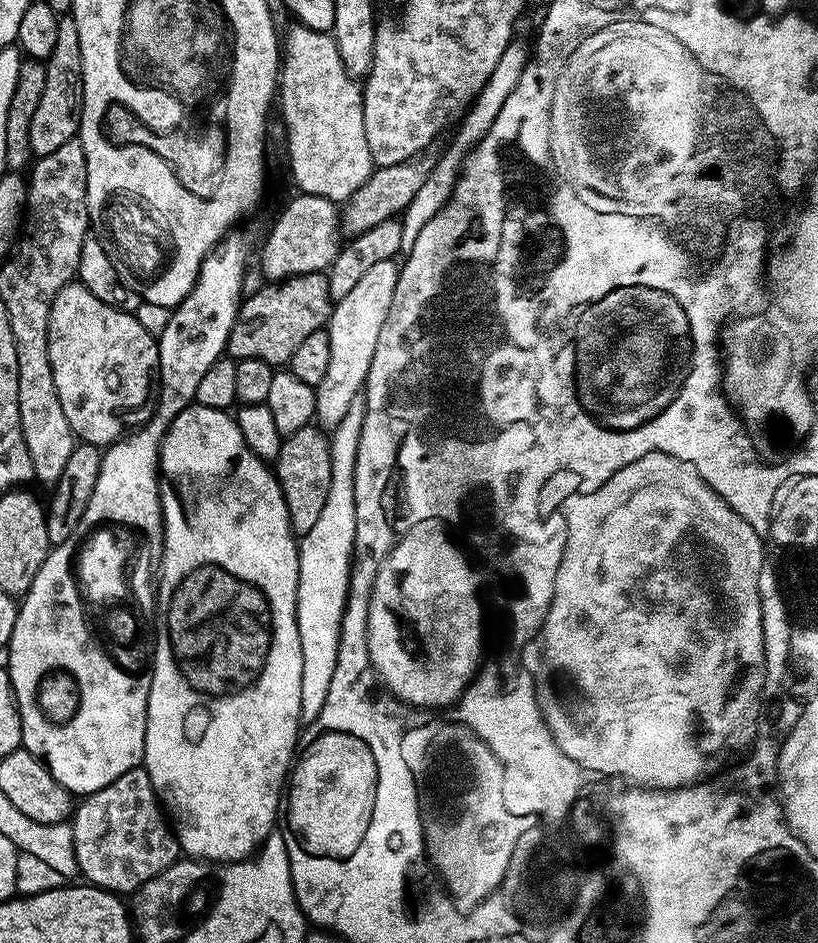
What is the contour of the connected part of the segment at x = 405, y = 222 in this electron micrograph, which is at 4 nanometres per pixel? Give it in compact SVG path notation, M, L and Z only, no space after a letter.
M536 8L532 16L525 15L517 20L515 29L512 33L512 40L506 46L502 58L498 58L498 66L490 70L490 78L480 88L480 91L472 97L467 105L468 113L464 116L464 121L460 124L460 129L456 132L456 137L452 140L452 145L445 152L439 153L434 170L430 170L430 178L422 182L422 187L418 189L418 194L414 194L414 202L402 213L402 246L401 253L407 254L414 246L414 238L418 238L422 226L434 218L446 206L446 202L451 198L452 191L456 185L456 178L460 175L465 156L479 144L480 139L490 130L494 118L498 116L498 110L502 108L502 102L510 96L514 86L518 84L518 78L522 76L522 70L527 66L530 53L534 47L534 33L539 25L544 23L545 9Z

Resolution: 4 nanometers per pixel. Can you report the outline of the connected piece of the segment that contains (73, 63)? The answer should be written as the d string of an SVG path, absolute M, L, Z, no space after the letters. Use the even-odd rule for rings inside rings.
M70 14L61 15L58 19L58 38L44 69L46 86L42 89L38 110L34 110L34 118L30 118L30 150L36 158L54 154L58 146L77 139L80 130L80 106L84 102L82 48L78 42L78 28Z

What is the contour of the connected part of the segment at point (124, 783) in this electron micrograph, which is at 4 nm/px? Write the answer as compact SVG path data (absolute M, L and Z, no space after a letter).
M144 767L132 768L122 778L114 778L110 786L83 797L75 805L70 817L73 828L74 854L77 856L79 875L85 876L89 885L104 888L117 894L134 894L150 878L162 874L181 855L180 844L166 819L160 799L156 797L150 774Z

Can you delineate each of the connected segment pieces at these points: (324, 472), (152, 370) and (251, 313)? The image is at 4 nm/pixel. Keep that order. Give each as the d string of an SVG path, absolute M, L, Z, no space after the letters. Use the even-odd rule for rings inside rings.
M310 423L302 426L302 430L285 436L274 461L274 471L280 481L282 498L286 498L290 526L297 537L302 537L306 530L316 525L330 491L330 440L325 429Z
M82 283L67 284L58 290L52 303L48 345L62 414L83 443L115 444L153 411L160 346L157 337L142 330L133 313L106 306Z
M311 272L310 274L298 274L289 276L287 280L265 283L262 290L253 296L244 296L234 326L230 330L227 355L231 359L245 360L246 358L262 358L262 362L273 366L287 365L288 360L298 350L298 345L314 334L314 330L324 328L327 325L334 307L330 298L330 286L324 272Z

